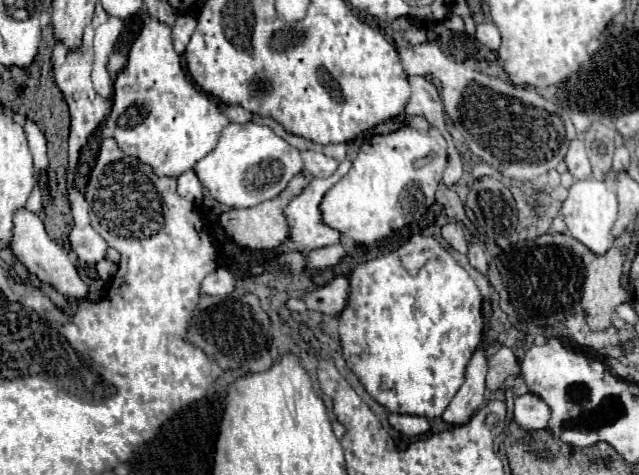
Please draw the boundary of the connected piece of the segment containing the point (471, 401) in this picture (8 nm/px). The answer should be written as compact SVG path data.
M478 348L468 364L466 382L460 386L458 394L452 398L448 410L442 414L448 424L464 424L472 418L472 414L484 404L486 392L486 372L488 372L488 356L486 348Z

